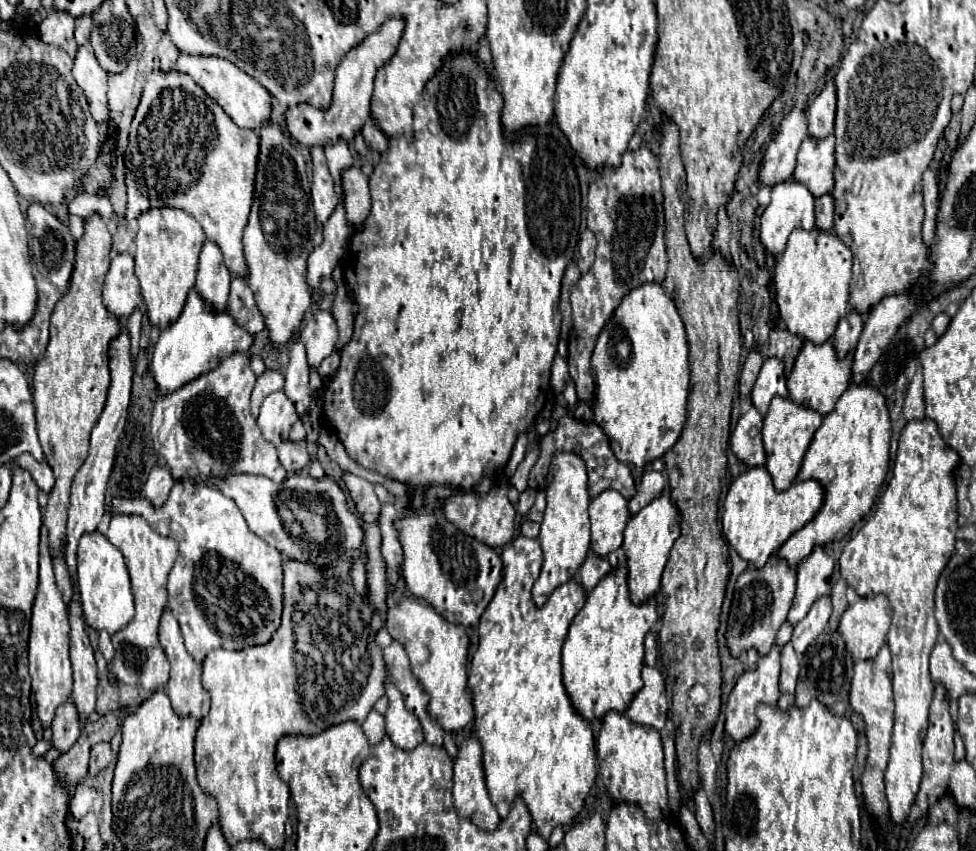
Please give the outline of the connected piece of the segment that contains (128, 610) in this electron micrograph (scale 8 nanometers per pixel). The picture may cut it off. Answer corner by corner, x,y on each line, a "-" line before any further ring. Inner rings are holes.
85,533
77,549
77,581
81,591
81,607
87,623
97,631
107,631
109,635
125,629
133,619
133,593
129,583
129,571
121,551
109,543
109,539
99,533

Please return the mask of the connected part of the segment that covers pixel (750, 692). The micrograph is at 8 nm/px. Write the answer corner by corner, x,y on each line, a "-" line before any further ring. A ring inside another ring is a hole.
773,647
769,651
769,655
761,657
759,663
757,663
757,669
755,671
749,671
749,673
743,673
729,699
727,699
727,709
725,709
725,731
727,735
733,739
733,741
743,741
747,739
749,735
753,735
753,731
757,729
757,717
755,717
755,709
759,703
765,703
765,705
777,705
777,699
779,699
779,649

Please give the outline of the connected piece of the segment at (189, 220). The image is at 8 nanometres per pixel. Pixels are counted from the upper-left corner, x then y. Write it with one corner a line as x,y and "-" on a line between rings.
171,207
147,211
137,221
139,231
135,237
135,275
141,285
141,297
147,307
149,321
165,329
179,319
187,293
195,285
197,261
205,243
205,233
189,213

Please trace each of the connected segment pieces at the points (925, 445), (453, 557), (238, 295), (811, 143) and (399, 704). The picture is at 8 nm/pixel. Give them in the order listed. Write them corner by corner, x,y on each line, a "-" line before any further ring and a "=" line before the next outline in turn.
909,421
899,437
893,477
873,517
845,545
839,559
841,577
857,595
873,597
883,593
895,615
887,633
887,645
893,657
895,727
891,759
885,773
887,801
895,823
905,823
923,775
921,743
927,731
927,713
935,689
929,675
929,655
939,635
933,615
933,597
937,577
955,551
955,531
959,525
953,471
957,465
959,455
947,449
935,421
=
415,511
395,521
403,547
403,579
409,591
433,605
451,623
475,627
503,577
503,563
495,549
457,531
439,511
=
235,277
231,281
231,295
229,295
229,315
233,321
243,327
247,333
255,335
265,329
263,315
259,313
255,301
253,301
253,291
249,289
245,279
=
835,137
829,139
805,139
797,155
797,167
793,179
805,185
813,197
821,197
833,191
835,169
=
385,681
385,693
389,697
389,709
385,713
387,735
393,739
397,747
409,751
423,741
421,723
413,713
407,711
403,695
391,681

